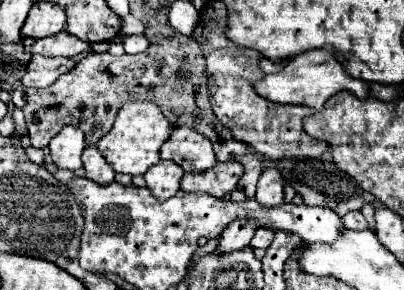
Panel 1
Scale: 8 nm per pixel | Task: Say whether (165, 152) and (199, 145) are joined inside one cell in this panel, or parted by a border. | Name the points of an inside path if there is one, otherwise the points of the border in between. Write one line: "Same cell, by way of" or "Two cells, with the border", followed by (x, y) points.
Same cell, by way of (181, 150)

